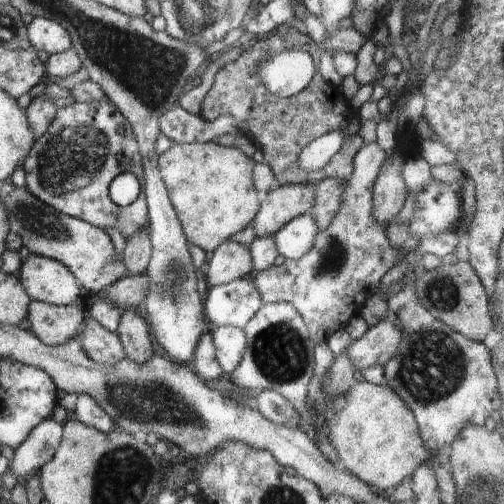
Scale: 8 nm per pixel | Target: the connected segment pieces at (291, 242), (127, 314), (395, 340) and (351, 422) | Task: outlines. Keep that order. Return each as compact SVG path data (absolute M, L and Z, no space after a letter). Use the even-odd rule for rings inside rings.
M307 213L293 218L282 226L274 234L274 242L279 254L284 258L300 260L306 252L312 250L318 231L318 224L314 222L312 214Z
M134 308L122 311L116 333L125 347L125 356L128 359L142 364L154 356L151 345L153 336L148 321Z
M388 320L369 327L361 338L352 340L347 348L353 370L362 371L374 364L384 366L396 354L400 340L402 328Z
M358 381L346 391L342 410L324 415L322 423L329 429L329 442L336 449L341 466L368 486L375 486L379 493L391 492L402 484L405 478L412 478L420 465L434 460L433 453L422 442L412 410L406 410L400 396L387 384L378 386Z

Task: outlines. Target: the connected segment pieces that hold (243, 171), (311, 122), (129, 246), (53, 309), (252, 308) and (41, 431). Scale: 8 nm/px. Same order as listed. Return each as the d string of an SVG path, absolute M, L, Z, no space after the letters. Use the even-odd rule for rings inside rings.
M194 141L186 144L173 144L166 152L158 156L162 180L187 242L201 248L204 252L214 252L222 242L231 239L234 234L251 225L260 210L258 190L254 188L255 163L252 158L235 146L226 147L214 142Z
M291 25L288 32L276 30L258 38L248 52L243 52L237 60L227 63L215 74L214 83L201 103L199 116L205 121L216 120L222 114L234 116L240 135L250 139L263 152L264 161L272 169L276 182L282 186L317 184L321 180L337 177L347 181L353 171L354 157L364 145L359 134L348 136L344 140L344 146L320 170L306 172L298 164L298 155L312 140L327 132L344 130L352 119L354 112L341 86L326 81L317 68L304 90L288 98L278 98L262 84L262 78L256 72L260 62L266 62L284 50L294 49L308 52L318 66L320 48L308 33L302 33Z
M149 228L138 230L136 234L127 239L126 246L121 255L128 277L146 272L151 259L151 243Z
M38 300L30 303L31 331L49 346L58 346L66 343L70 338L74 338L74 334L80 330L82 322L84 322L84 310L82 310L82 302L87 300L78 300L76 304L58 306Z
M249 275L232 280L232 282L225 285L209 287L203 302L205 318L209 323L209 327L226 325L243 329L248 324L254 313L265 305L260 292L256 290L256 286L252 284L252 281L252 275Z
M45 420L38 426L32 434L28 436L25 442L14 451L14 458L9 464L16 478L24 480L26 475L32 475L39 472L42 466L46 466L55 457L55 452L63 436L63 427L54 420Z

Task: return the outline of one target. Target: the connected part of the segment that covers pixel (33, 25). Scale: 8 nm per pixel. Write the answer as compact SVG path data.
M34 17L27 24L27 37L31 46L36 50L44 50L48 54L60 54L73 48L69 31L57 20Z

